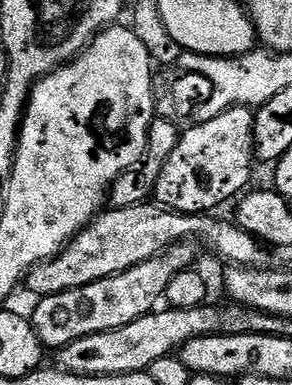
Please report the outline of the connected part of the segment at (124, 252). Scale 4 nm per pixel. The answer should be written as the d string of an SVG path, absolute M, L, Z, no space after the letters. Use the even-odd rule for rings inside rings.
M143 203L123 209L107 208L99 213L85 229L80 230L62 247L62 252L50 261L40 262L26 274L24 289L41 299L60 291L72 291L72 287L88 287L88 283L96 283L96 279L120 275L128 271L128 267L136 267L160 255L165 249L171 249L179 241L191 239L197 239L203 246L206 244L208 248L214 249L216 256L230 261L226 263L234 267L272 269L276 265L270 254L273 252L257 237L239 229L237 224L217 221L214 215L175 213L172 209L163 209L154 203Z

